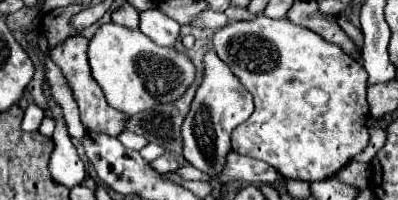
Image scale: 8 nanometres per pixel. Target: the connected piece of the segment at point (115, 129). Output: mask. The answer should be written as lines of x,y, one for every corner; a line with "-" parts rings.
75,35
75,37
69,37
65,43
61,43
59,47
51,49
49,51
49,57
53,59
53,63
61,69
63,77
67,79
67,85
69,89
73,91
73,97
77,101
77,107
79,107
79,115
81,115
81,123
87,131
101,131
101,133
107,133
109,137
119,137
119,133
125,129
127,121
129,121
129,115
113,109
101,87
97,85
97,81
93,79
91,75
91,69
89,69
89,61
87,61
87,39
83,35

